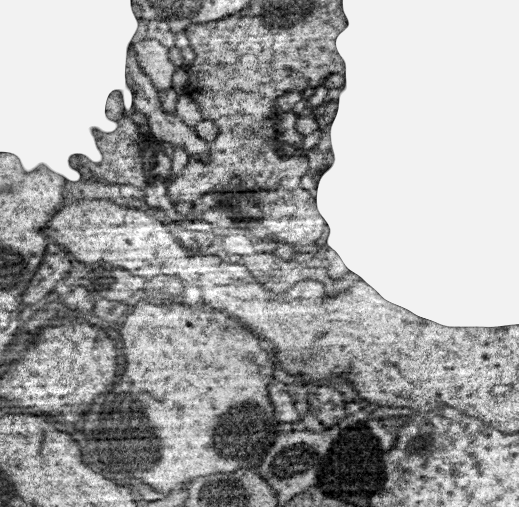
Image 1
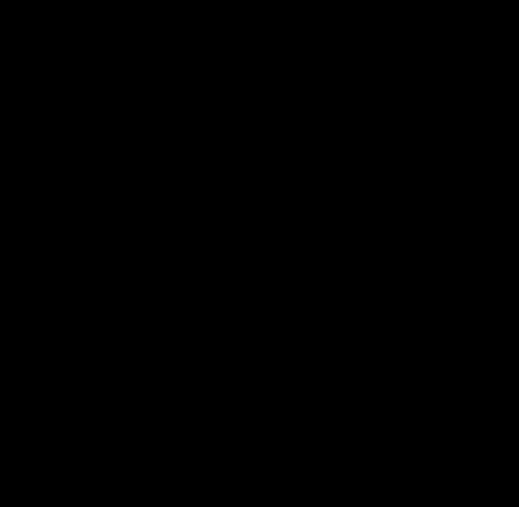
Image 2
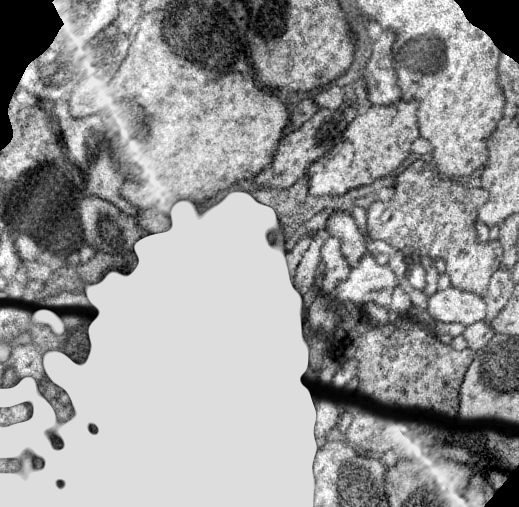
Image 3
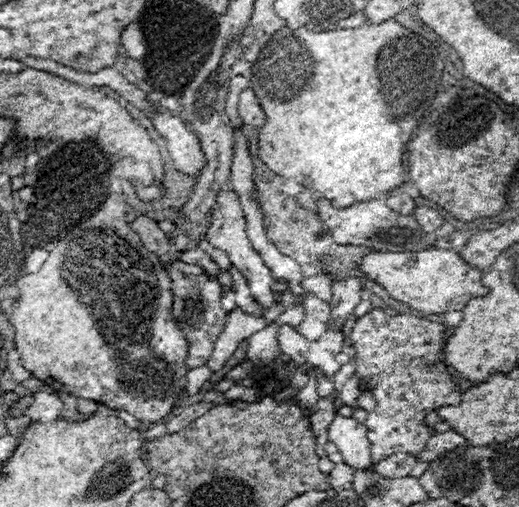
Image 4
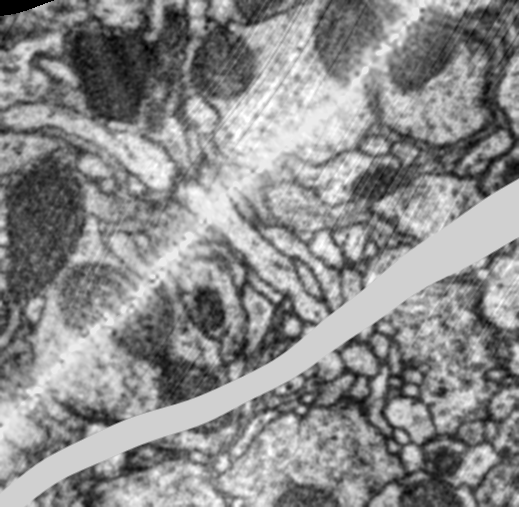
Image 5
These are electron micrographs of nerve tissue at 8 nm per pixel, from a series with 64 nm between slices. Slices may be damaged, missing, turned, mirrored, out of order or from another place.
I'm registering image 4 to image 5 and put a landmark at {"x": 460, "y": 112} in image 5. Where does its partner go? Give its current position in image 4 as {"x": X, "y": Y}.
{"x": 488, "y": 193}

